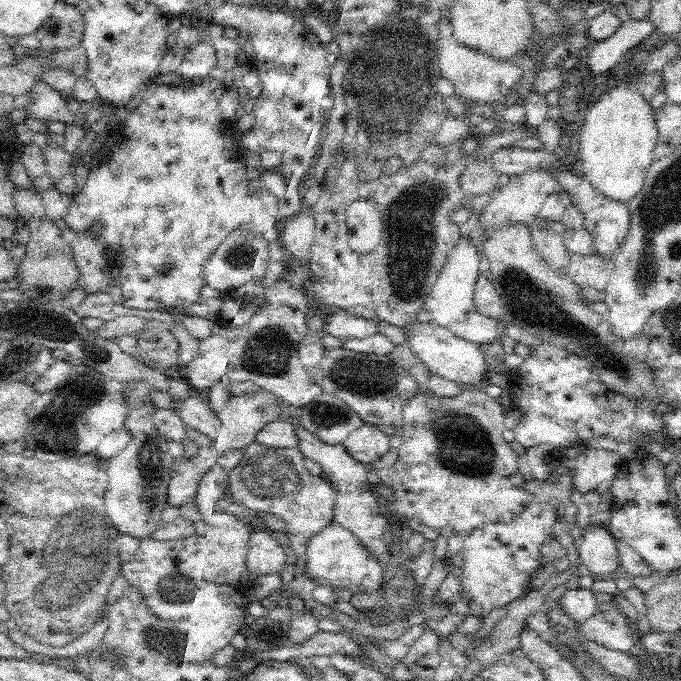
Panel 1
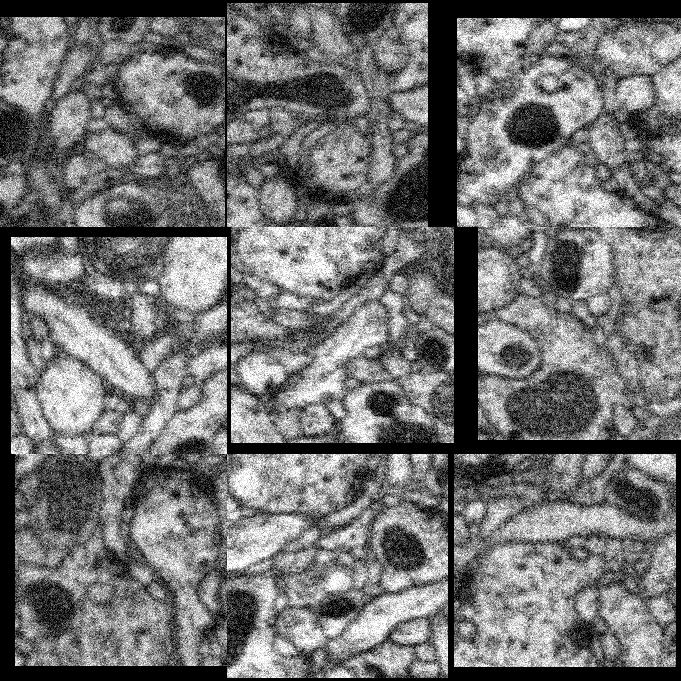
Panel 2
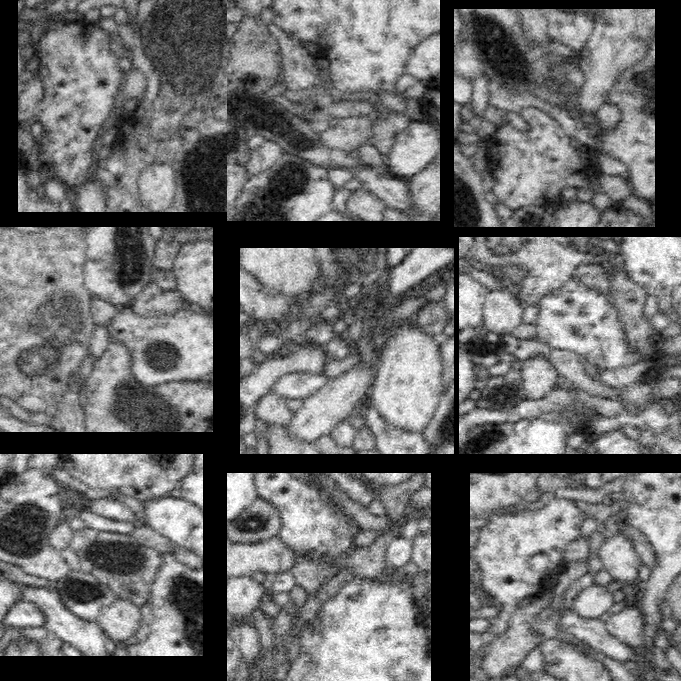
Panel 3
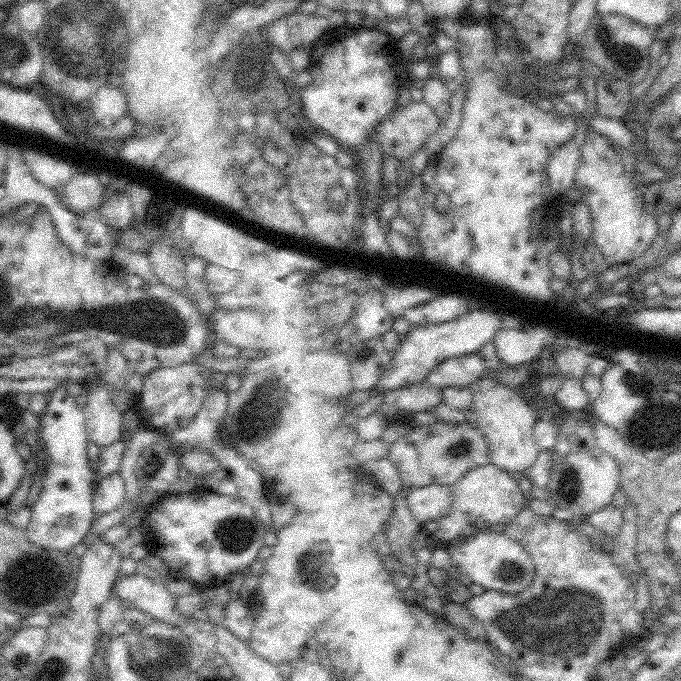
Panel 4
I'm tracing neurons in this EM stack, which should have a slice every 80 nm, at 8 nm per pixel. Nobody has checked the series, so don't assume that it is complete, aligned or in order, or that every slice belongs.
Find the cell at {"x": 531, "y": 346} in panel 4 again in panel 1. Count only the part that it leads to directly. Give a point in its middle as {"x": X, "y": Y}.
{"x": 216, "y": 355}

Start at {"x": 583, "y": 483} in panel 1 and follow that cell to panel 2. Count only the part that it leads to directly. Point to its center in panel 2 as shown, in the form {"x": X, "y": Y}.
{"x": 279, "y": 200}

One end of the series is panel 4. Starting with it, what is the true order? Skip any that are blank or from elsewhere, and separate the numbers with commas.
4, 2, 3, 1

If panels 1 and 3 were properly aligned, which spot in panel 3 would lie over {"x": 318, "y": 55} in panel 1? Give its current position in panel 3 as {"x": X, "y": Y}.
{"x": 103, "y": 62}

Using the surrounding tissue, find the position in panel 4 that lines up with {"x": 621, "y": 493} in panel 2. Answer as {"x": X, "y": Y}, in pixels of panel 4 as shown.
{"x": 600, "y": 45}

